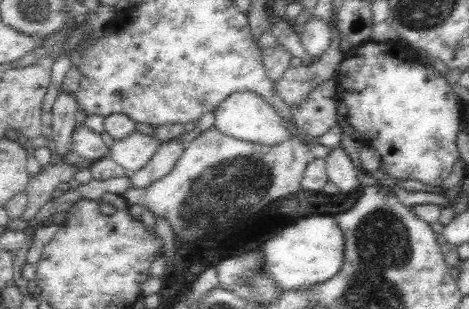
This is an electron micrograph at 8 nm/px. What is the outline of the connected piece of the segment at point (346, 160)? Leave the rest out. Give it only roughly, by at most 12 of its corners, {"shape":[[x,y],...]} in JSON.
{"shape":[[342,146],[325,158],[328,181],[342,193],[360,185],[355,165]]}

